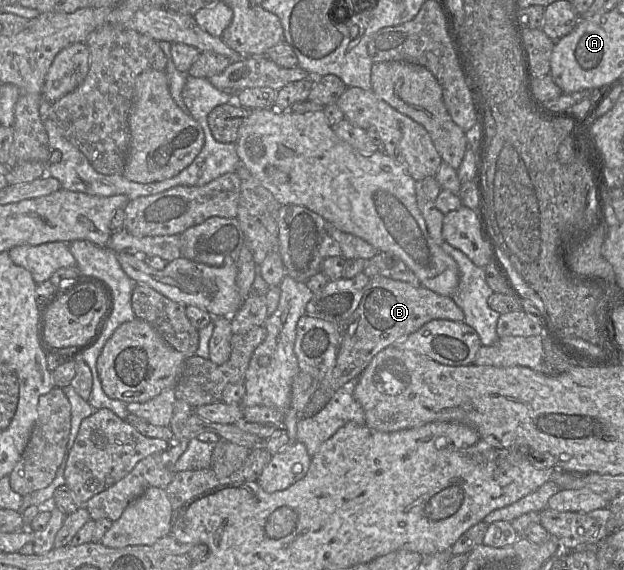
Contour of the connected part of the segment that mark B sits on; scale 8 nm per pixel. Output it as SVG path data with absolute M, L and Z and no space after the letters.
M383 276L371 278L364 290L358 308L347 320L338 325L341 332L341 339L335 365L327 372L324 378L318 382L316 390L303 411L300 413L300 418L312 417L317 414L326 406L339 388L349 381L356 381L365 368L370 364L374 356L380 351L392 346L406 336L416 332L427 322L435 319L464 322L464 313L452 297L442 296L427 288L414 287L409 283Z

